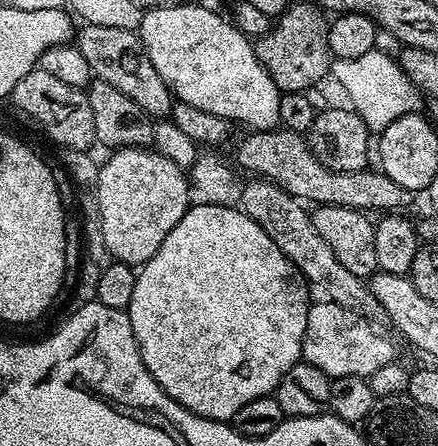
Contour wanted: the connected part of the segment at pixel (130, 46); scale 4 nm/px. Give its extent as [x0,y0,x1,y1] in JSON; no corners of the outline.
[76,23,176,117]

